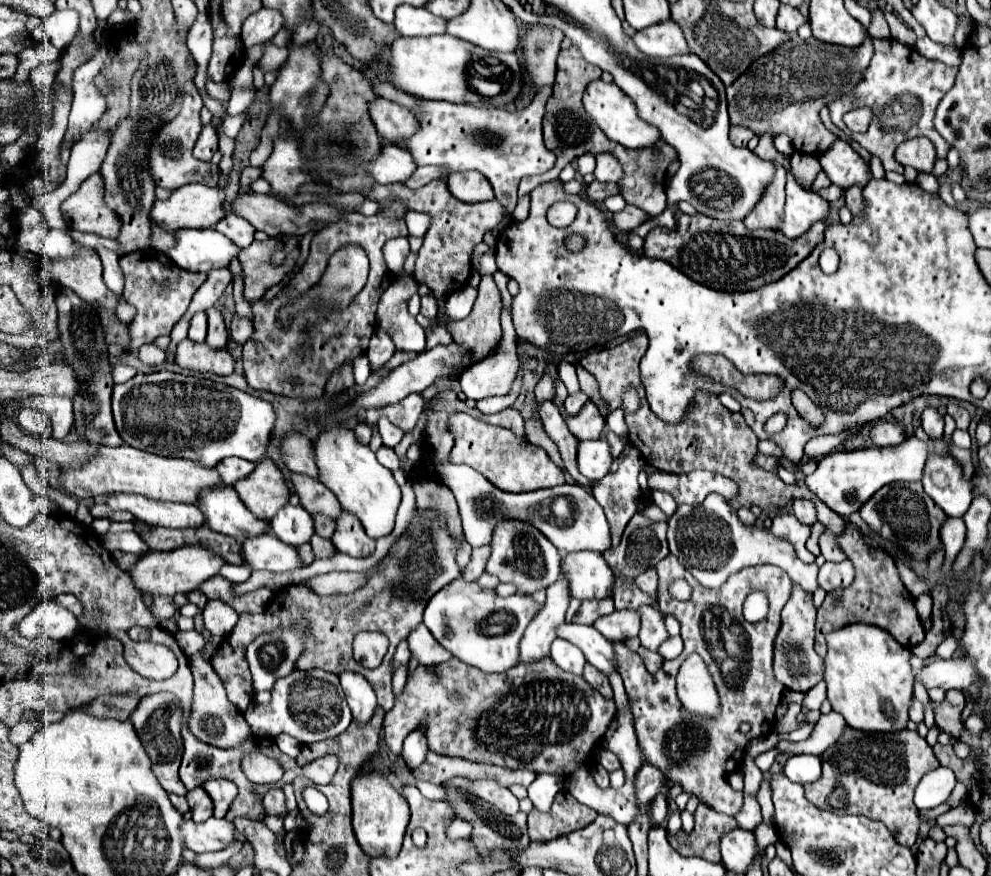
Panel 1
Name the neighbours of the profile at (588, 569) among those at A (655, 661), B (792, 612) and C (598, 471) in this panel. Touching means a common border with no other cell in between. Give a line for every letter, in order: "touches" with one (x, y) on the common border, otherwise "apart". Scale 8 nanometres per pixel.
A: apart
B: apart
C: apart

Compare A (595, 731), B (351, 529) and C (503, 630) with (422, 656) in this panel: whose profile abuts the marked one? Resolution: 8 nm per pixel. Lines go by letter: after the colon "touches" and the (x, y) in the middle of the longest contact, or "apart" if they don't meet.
A: touches (436, 664)
B: apart
C: touches (436, 639)

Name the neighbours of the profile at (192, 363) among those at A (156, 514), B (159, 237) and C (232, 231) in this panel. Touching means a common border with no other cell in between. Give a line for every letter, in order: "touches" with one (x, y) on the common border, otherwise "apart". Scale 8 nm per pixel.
A: apart
B: apart
C: apart

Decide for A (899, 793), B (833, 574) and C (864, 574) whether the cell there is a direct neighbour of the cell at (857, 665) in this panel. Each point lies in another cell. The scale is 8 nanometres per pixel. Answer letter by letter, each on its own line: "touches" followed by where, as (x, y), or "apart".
A: touches (875, 731)
B: apart
C: touches (866, 624)

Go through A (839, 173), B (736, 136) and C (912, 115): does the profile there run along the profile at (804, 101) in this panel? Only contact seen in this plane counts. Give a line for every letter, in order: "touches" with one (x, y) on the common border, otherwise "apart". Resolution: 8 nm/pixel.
A: touches (827, 148)
B: touches (745, 126)
C: touches (860, 77)

